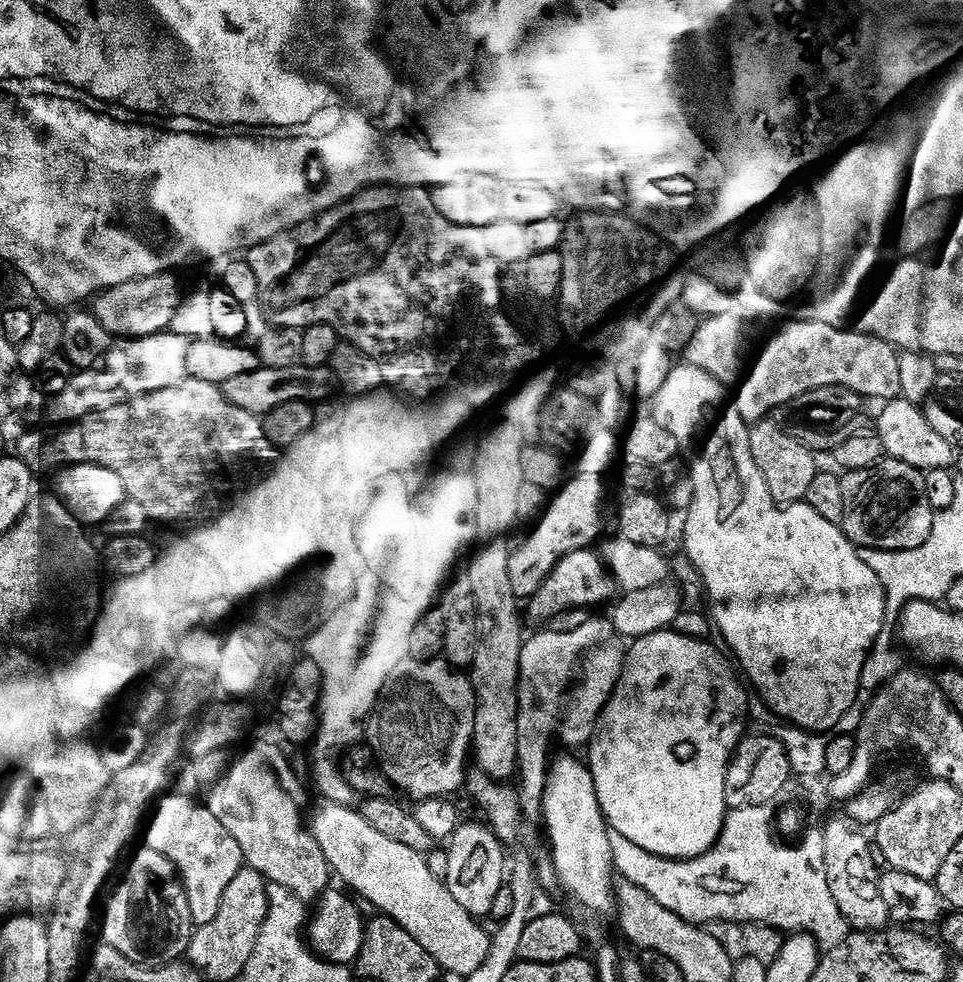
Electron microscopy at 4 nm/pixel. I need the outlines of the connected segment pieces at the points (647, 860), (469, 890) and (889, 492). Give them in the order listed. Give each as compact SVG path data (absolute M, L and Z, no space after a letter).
M768 806L731 809L719 843L697 860L666 860L620 840L616 871L688 924L764 924L781 934L813 936L821 949L834 949L850 935L850 925L826 882L824 841L816 835L801 848L783 844L776 837L772 810Z
M462 826L452 839L449 856L449 872L446 879L454 902L462 906L470 915L483 918L496 908L496 899L500 891L506 888L506 868L504 872L505 845L496 837L495 832L485 828L468 828Z
M908 470L903 474L905 476L888 476L885 480L864 484L857 490L856 496L854 492L848 518L842 527L850 543L856 545L857 549L873 548L883 552L913 552L925 547L928 541L933 539L938 513L930 506L927 479L915 470Z

